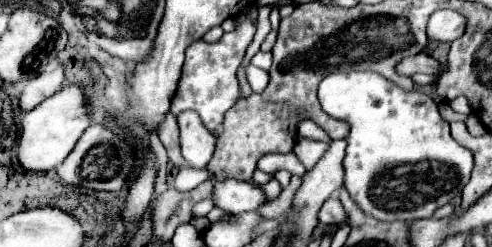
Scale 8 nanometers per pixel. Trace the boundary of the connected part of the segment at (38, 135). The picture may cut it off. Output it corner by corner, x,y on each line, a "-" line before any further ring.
66,85
56,95
42,101
32,111
24,113
18,125
18,141
16,141
16,161
24,171
36,171
44,173
50,169
56,169
72,151
78,137
86,131
90,125
88,113
84,109
84,97
82,89
78,85

